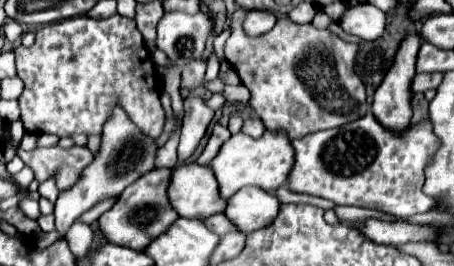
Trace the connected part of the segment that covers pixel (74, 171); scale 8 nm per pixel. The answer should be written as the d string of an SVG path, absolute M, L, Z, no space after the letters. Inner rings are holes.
M17 146L17 156L35 172L35 180L42 183L55 178L59 190L69 190L81 176L81 172L93 162L89 148L73 146L71 150L54 146L37 148L35 152L23 152Z

